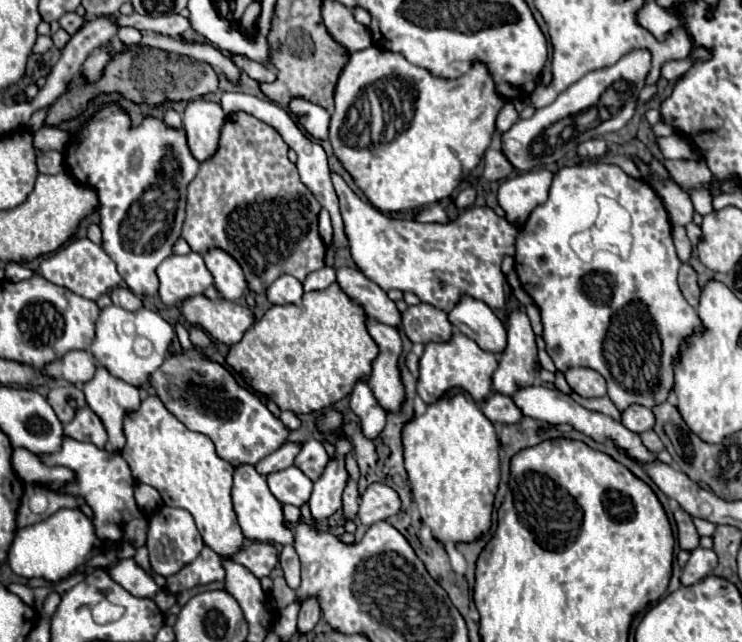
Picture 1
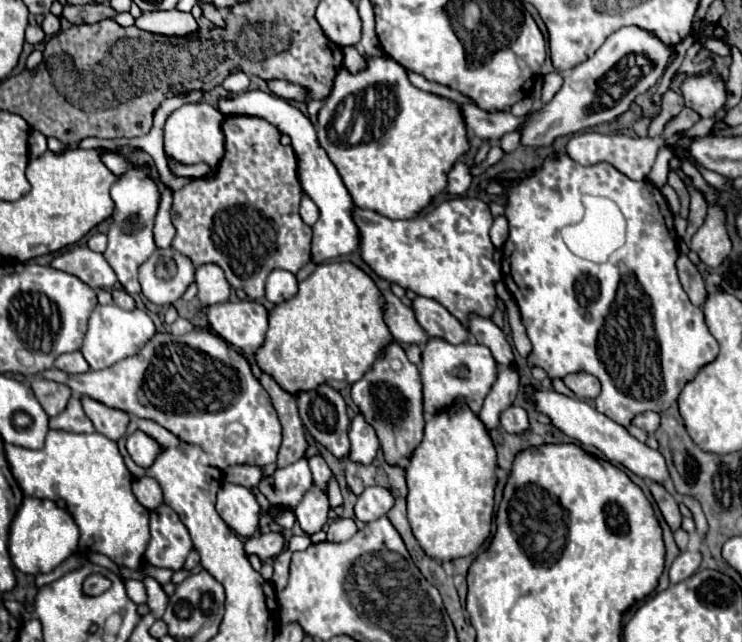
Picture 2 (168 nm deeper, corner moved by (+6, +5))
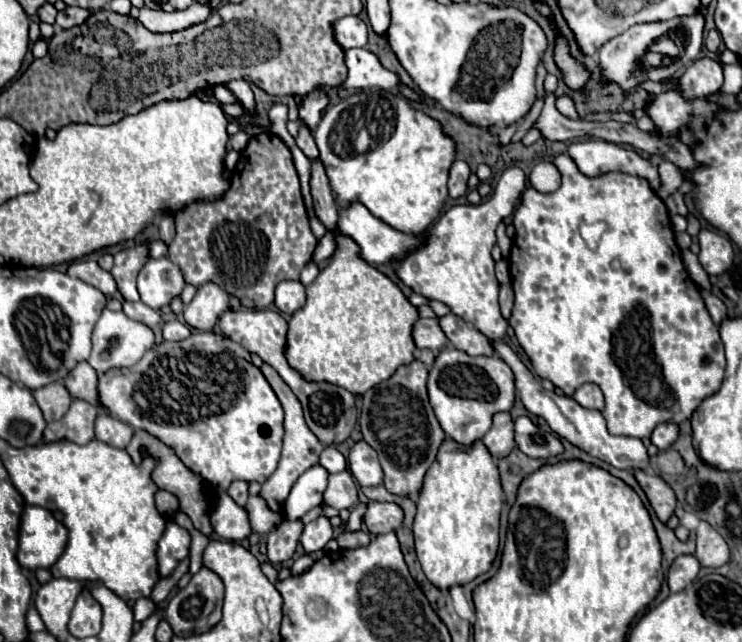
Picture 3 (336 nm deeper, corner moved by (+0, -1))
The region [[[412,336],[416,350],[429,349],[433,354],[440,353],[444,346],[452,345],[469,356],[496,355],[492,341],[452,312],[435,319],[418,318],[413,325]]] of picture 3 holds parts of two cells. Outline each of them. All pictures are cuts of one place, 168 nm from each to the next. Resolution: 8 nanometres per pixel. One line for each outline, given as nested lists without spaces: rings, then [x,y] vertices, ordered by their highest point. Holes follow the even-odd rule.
[[[452,312],[443,317],[438,317],[441,330],[445,332],[449,345],[455,349],[467,353],[469,356],[490,356],[496,355],[491,342],[485,335],[482,335],[476,327],[463,321]]]
[[[418,318],[412,328],[413,341],[416,350],[429,349],[438,354],[449,342],[445,332],[441,330],[438,318]]]

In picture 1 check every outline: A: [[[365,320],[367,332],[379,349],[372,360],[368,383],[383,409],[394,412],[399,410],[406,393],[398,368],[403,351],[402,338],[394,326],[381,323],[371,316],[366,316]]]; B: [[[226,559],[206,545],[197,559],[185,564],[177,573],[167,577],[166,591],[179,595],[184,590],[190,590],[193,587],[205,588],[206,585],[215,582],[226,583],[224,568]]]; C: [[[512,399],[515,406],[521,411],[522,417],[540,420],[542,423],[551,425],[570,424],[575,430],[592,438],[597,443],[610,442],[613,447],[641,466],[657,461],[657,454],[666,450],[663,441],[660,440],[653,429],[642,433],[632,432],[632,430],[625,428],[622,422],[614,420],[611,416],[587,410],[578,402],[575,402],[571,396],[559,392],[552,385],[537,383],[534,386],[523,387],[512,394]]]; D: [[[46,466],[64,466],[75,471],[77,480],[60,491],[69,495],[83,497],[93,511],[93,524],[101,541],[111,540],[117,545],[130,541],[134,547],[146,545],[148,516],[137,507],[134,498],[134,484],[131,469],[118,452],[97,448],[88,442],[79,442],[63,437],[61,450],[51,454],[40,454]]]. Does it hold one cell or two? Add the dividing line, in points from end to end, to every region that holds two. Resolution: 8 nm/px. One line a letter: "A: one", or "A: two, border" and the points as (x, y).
A: one
B: one
C: two, border (640, 433), (642, 441), (657, 453)
D: one

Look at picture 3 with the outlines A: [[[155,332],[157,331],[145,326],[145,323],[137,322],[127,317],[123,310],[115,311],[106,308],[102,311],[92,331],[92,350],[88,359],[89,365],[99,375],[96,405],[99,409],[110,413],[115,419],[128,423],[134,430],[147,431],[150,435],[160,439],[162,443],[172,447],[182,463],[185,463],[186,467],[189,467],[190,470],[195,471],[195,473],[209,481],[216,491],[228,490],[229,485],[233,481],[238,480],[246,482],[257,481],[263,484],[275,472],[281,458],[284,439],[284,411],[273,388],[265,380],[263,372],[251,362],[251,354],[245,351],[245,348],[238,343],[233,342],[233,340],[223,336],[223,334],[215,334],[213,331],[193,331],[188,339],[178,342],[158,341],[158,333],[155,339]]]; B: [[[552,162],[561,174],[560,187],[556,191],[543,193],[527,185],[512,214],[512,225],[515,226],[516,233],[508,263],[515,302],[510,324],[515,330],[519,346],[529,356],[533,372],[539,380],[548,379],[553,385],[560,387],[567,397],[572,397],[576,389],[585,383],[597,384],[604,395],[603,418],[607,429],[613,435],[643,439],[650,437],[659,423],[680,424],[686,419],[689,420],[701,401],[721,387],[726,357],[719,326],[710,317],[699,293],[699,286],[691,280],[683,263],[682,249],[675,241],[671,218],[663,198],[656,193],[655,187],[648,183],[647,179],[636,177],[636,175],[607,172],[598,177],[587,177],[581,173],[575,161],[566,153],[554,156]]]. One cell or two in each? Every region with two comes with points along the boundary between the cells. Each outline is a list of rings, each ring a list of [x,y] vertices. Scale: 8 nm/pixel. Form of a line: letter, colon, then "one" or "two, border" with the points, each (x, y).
A: two, border (157, 340), (131, 366), (111, 367), (99, 375)
B: one

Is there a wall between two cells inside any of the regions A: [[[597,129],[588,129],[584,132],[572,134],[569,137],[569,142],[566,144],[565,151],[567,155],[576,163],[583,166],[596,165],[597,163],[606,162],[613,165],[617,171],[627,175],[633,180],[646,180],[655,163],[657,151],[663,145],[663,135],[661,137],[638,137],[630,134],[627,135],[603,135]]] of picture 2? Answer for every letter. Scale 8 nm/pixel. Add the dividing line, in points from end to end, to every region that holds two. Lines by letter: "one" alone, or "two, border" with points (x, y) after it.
A: one

